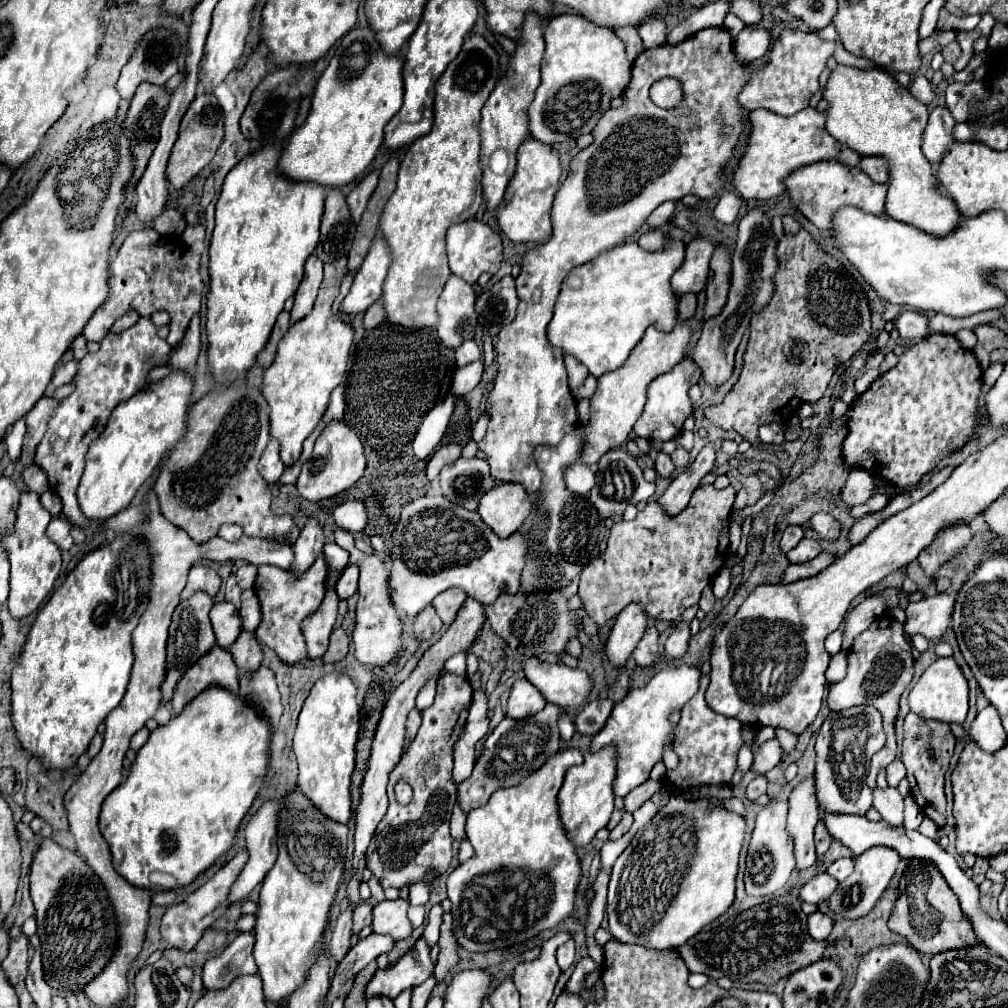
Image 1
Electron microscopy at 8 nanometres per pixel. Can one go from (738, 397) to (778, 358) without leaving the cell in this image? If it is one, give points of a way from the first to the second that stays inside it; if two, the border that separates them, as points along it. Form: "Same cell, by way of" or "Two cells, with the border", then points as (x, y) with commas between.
Same cell, by way of (762, 379)

